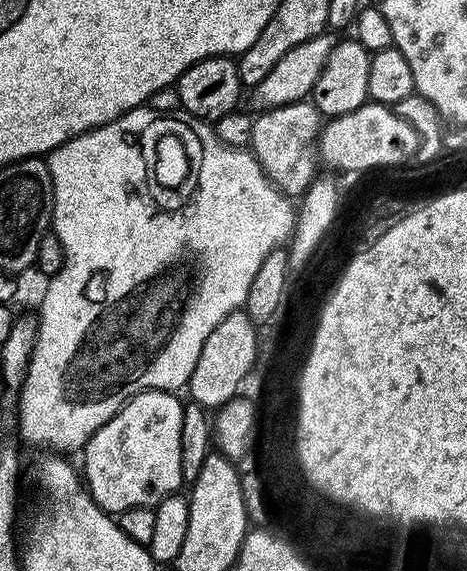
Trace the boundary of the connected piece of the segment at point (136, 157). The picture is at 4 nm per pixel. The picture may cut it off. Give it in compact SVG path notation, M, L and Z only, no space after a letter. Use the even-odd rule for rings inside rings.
M149 107L132 109L97 129L71 137L47 154L46 160L52 176L51 228L58 239L62 239L64 262L62 271L47 282L48 290L38 310L36 343L19 395L20 433L26 440L48 449L44 451L80 451L94 431L106 424L136 393L144 393L148 389L180 391L187 386L198 363L198 355L202 355L202 343L210 339L210 331L214 331L226 315L243 310L246 295L250 295L250 283L254 283L254 275L258 275L258 267L266 263L266 255L273 253L292 236L294 205L273 184L248 149L232 149L222 144L209 122L175 112L160 113Z

